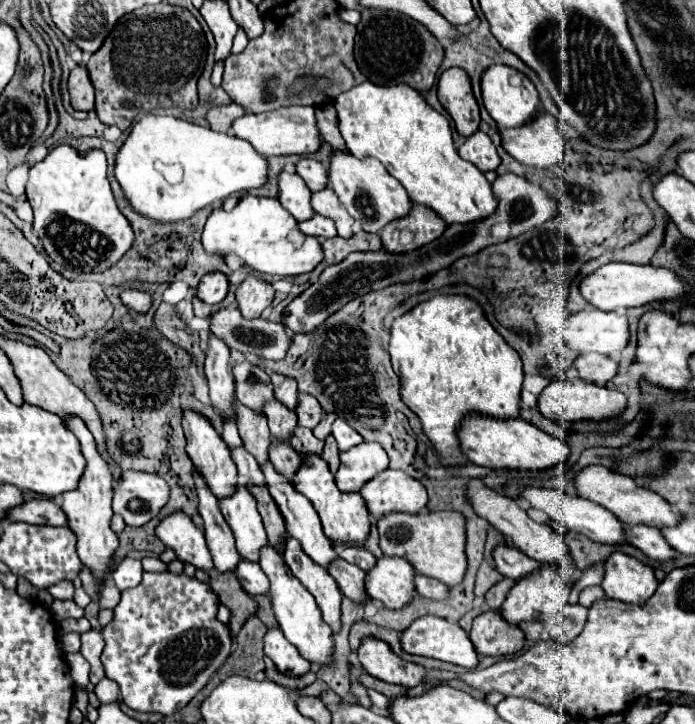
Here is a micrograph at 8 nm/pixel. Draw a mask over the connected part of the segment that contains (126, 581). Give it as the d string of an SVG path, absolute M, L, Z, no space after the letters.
M124 557L112 571L112 581L114 585L124 591L124 589L132 589L142 581L142 563L138 559L130 559Z

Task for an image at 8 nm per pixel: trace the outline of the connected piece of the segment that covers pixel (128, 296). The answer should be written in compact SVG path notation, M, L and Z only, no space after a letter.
M122 291L120 299L122 299L124 305L128 305L130 309L140 311L140 313L146 313L150 303L152 303L152 297L144 291Z

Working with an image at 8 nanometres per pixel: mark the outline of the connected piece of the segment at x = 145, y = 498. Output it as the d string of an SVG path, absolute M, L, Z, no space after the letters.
M122 471L116 483L112 503L114 513L122 515L126 525L144 525L168 501L168 485L162 477L144 471Z

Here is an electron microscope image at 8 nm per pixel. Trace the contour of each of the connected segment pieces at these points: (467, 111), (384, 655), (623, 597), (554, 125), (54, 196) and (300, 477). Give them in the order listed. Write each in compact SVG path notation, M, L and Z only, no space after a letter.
M452 67L440 75L438 99L442 107L450 113L456 131L460 135L468 137L478 129L480 109L472 93L472 83L468 81L468 73L464 73L464 69Z
M372 635L362 639L358 649L358 659L366 673L386 683L416 687L418 683L424 681L426 675L426 669L422 665L404 661L400 655L392 651L392 647L386 641L376 639Z
M614 551L604 561L602 589L608 597L626 603L644 603L658 587L654 569L632 555Z
M540 113L518 129L502 129L502 147L528 167L550 167L562 161L564 139L558 117Z
M70 145L54 147L44 161L30 169L26 195L34 209L34 231L42 239L48 257L62 267L70 267L76 273L102 273L116 265L116 261L120 261L120 257L124 257L124 253L132 247L134 233L128 219L116 207L110 183L106 179L106 155L100 149L80 153Z
M318 455L304 457L304 463L298 469L292 483L298 493L302 493L304 497L308 497L312 501L314 509L318 511L318 515L322 519L324 533L330 541L334 541L334 543L364 543L368 539L370 519L368 519L368 507L366 507L364 499L360 497L360 493L342 493L336 487L334 475L330 473L328 463L322 457L318 457Z

